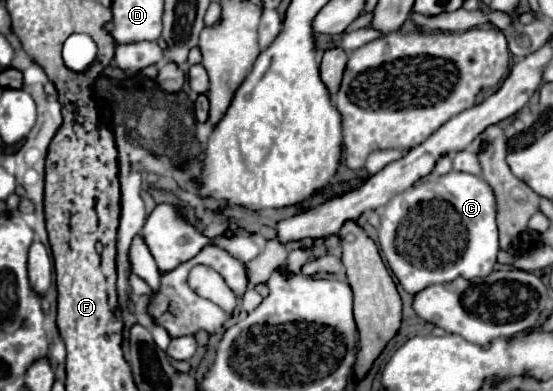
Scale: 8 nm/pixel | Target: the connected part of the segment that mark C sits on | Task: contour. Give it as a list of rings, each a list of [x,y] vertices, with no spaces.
[[[462,172],[416,182],[406,192],[396,194],[380,210],[380,248],[390,270],[408,294],[418,294],[430,284],[450,282],[458,276],[464,276],[466,280],[488,276],[494,270],[498,254],[496,198],[492,188],[480,176]]]

